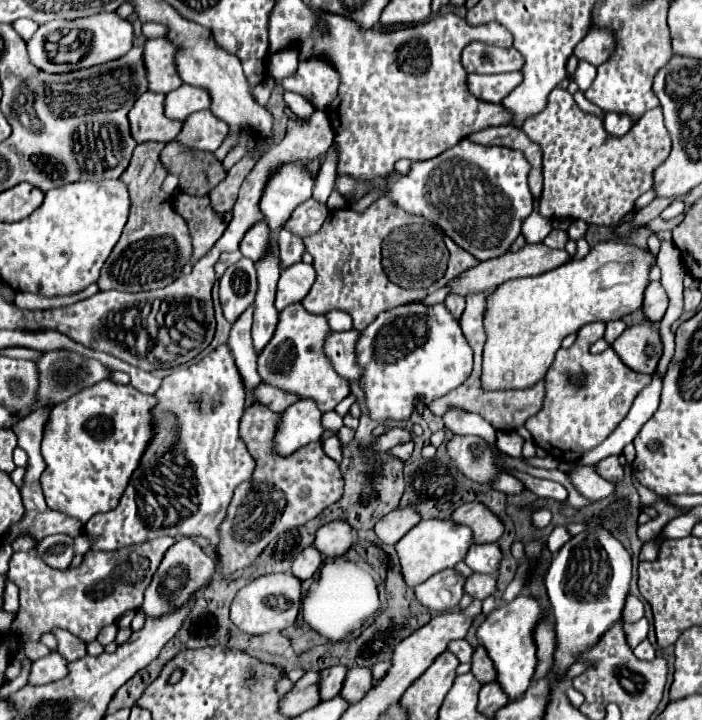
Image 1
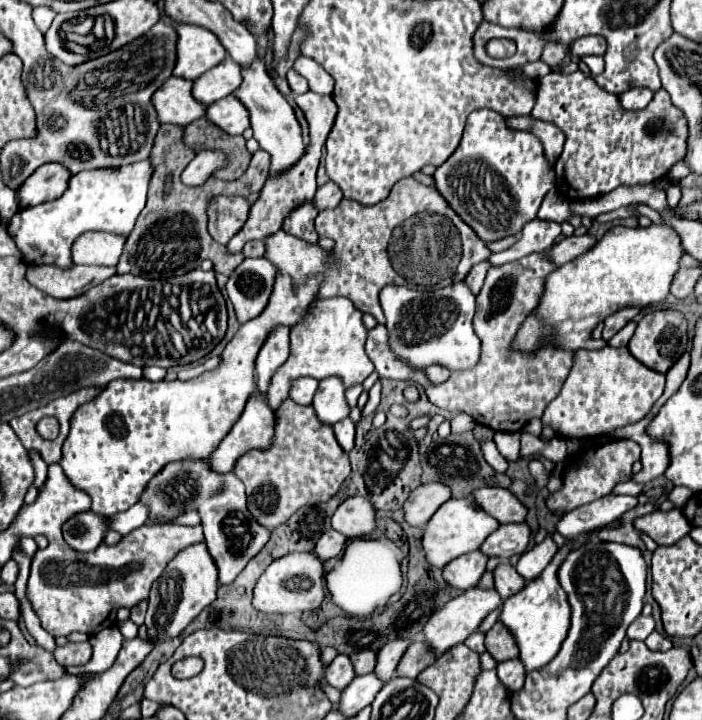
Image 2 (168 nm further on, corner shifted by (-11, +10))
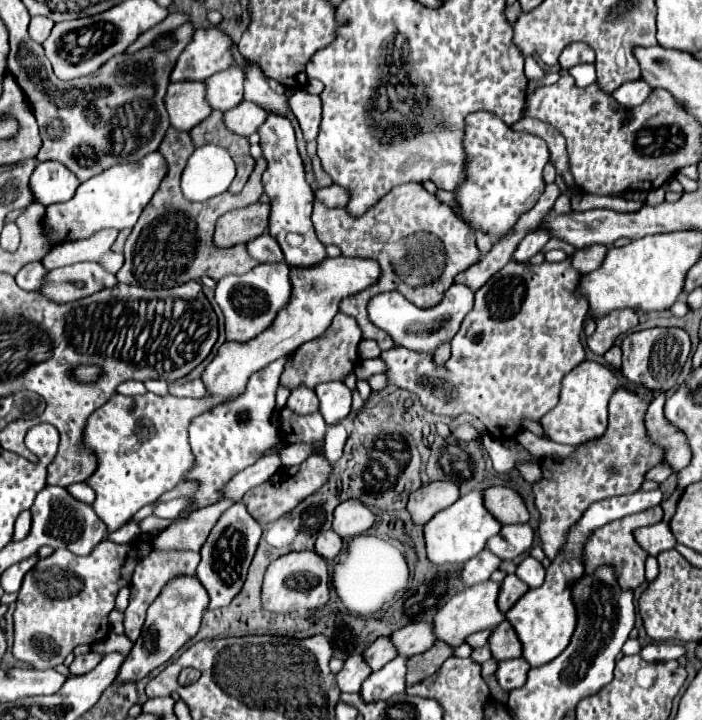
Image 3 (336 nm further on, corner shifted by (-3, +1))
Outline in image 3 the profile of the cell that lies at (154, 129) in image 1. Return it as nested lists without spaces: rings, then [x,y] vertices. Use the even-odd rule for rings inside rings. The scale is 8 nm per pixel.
[[[179,81],[167,87],[165,109],[169,113],[171,127],[179,131],[191,131],[197,123],[209,117],[211,107],[205,101],[203,83],[195,81]]]

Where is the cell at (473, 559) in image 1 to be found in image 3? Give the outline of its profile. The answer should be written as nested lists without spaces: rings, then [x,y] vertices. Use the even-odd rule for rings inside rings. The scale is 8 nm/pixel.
[[[503,525],[501,531],[487,541],[487,549],[501,561],[513,561],[515,557],[529,551],[533,545],[531,525]]]

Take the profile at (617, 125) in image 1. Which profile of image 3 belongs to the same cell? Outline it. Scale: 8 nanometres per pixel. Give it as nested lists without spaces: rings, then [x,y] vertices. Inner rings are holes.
[[[639,79],[639,81],[631,81],[631,83],[625,83],[623,87],[619,87],[613,93],[613,97],[621,107],[637,107],[647,99],[649,93],[651,93],[651,87],[647,87],[647,83],[643,79]]]

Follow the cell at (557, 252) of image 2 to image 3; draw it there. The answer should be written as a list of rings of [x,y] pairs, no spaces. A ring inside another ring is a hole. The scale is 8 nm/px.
[[[589,245],[589,247],[577,249],[571,257],[571,265],[573,265],[573,269],[577,269],[581,273],[595,271],[601,265],[605,253],[607,253],[605,245]]]

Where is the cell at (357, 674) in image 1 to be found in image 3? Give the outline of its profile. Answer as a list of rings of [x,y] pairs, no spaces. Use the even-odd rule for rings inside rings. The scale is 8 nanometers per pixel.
[[[409,623],[391,635],[391,641],[399,655],[411,657],[427,651],[435,643],[431,623]]]

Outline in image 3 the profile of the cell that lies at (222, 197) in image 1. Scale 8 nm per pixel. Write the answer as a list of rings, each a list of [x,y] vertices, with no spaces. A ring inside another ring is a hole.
[[[169,127],[157,151],[169,163],[169,173],[161,181],[157,193],[153,195],[149,205],[143,209],[139,221],[135,223],[131,235],[125,241],[125,263],[119,269],[117,279],[127,285],[137,285],[137,287],[145,287],[145,289],[171,289],[171,287],[183,285],[187,281],[197,281],[205,275],[215,281],[219,281],[227,275],[241,275],[241,273],[247,273],[253,265],[257,265],[247,255],[245,245],[219,249],[213,245],[211,235],[215,229],[215,221],[221,213],[251,205],[261,197],[261,193],[263,193],[261,175],[265,171],[265,159],[257,161],[257,165],[241,193],[233,195],[233,193],[225,191],[217,197],[211,197],[209,201],[191,203],[181,195],[181,189],[179,189],[179,177],[185,169],[189,155],[195,151],[189,133],[175,131],[173,127]]]

